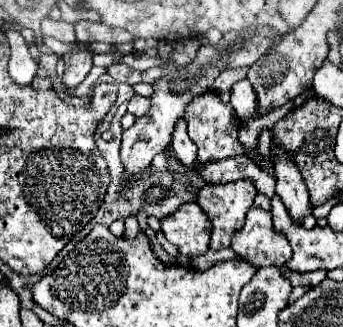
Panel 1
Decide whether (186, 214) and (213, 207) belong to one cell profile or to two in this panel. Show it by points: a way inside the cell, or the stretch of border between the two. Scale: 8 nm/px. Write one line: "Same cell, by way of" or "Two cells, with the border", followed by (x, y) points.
Two cells, with the border (196, 202), (204, 211), (204, 214), (206, 214), (207, 219), (211, 222), (211, 236), (209, 241), (209, 248)

